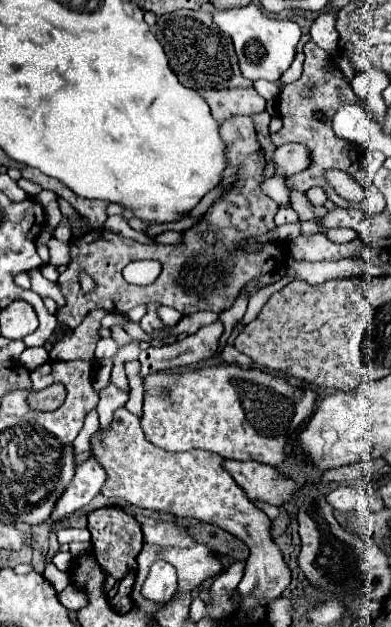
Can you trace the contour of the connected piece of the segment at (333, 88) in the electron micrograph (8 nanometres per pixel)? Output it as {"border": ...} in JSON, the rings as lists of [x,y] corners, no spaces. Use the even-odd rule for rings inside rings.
{"border":[[[312,41],[304,45],[304,53],[306,53],[306,61],[304,61],[304,69],[302,69],[302,77],[290,85],[286,85],[280,92],[278,99],[278,109],[280,109],[280,117],[284,127],[278,133],[272,133],[272,143],[284,145],[284,143],[302,143],[308,149],[310,155],[310,165],[308,169],[292,175],[286,179],[286,187],[288,191],[306,191],[310,187],[326,187],[326,181],[322,177],[324,169],[342,169],[346,173],[350,173],[354,179],[366,179],[366,189],[374,189],[370,175],[364,171],[364,167],[360,165],[362,161],[362,149],[346,139],[340,139],[334,135],[332,131],[332,117],[336,113],[336,109],[340,105],[346,103],[354,103],[358,101],[358,97],[354,95],[354,91],[350,89],[350,85],[344,81],[344,75],[340,71],[336,73],[326,73],[324,67],[330,63],[330,57],[326,51],[318,49]],[[306,87],[314,87],[314,93],[310,97],[304,97],[302,91]]]}

